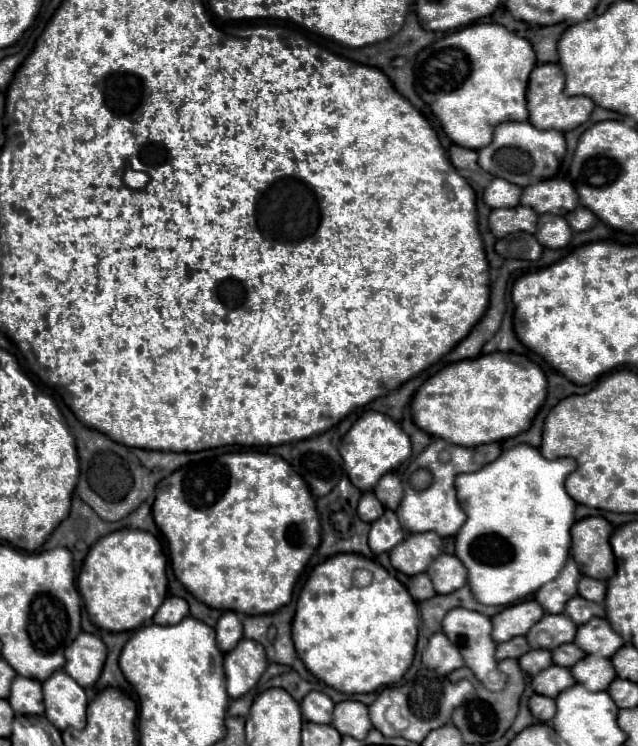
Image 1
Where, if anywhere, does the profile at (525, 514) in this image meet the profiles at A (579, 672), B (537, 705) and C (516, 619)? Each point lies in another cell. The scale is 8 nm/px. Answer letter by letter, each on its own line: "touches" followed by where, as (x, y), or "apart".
A: apart
B: apart
C: touches (516, 602)

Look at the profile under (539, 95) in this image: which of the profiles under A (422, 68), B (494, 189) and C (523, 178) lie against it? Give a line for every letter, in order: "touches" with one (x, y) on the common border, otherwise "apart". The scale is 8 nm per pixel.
A: touches (526, 91)
B: apart
C: touches (545, 129)

